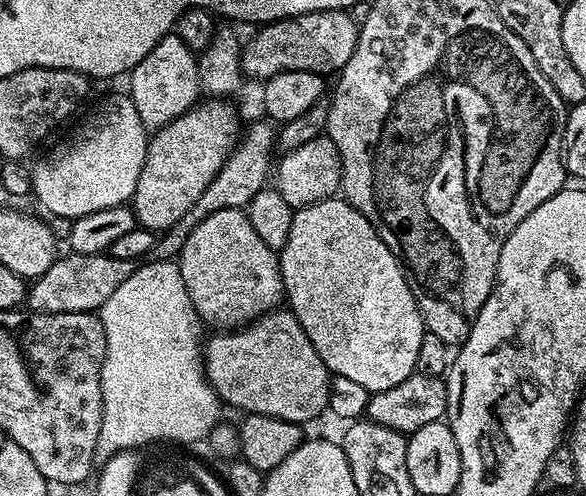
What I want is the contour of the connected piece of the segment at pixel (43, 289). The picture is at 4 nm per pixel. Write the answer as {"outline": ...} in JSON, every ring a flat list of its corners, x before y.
{"outline":[[72,251,58,256,28,286,27,305,34,313,92,313,100,311,103,303,115,295,117,288,133,274,134,262,110,257,108,252,79,255]]}

